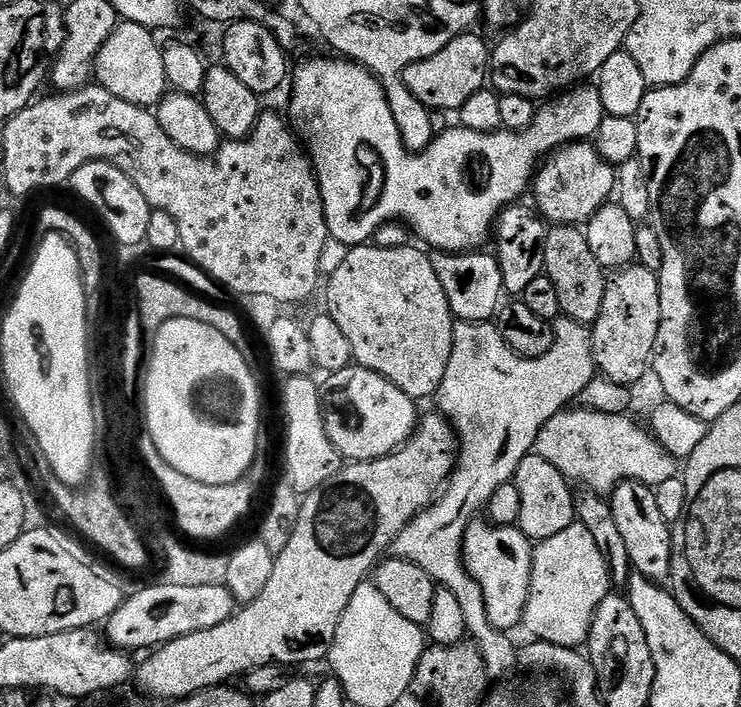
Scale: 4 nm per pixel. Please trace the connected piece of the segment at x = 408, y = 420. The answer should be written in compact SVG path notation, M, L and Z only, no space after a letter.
M353 366L338 370L323 381L324 425L330 442L348 462L377 460L397 452L416 431L417 401L407 396L394 382L369 368Z

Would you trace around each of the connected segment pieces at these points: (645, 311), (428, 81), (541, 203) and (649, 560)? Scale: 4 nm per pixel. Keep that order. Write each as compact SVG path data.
M637 262L630 264L626 268L615 269L608 276L606 282L606 298L602 298L602 314L598 314L595 324L591 325L592 330L592 353L594 354L594 362L596 363L599 375L604 376L610 382L615 384L627 384L629 386L636 386L636 383L643 378L644 375L649 375L650 369L654 364L654 357L656 354L656 343L658 342L658 326L660 325L660 319L662 318L662 302L660 301L660 278L657 273L646 270L643 266Z
M472 30L464 32L446 46L442 46L438 54L430 54L430 58L422 58L422 62L414 62L404 68L406 89L410 90L423 106L437 112L456 114L462 106L466 106L469 98L474 98L474 94L485 91L490 80L490 44L487 44L482 37L475 36L474 33L475 31Z
M577 142L557 148L541 163L534 177L536 204L539 215L553 225L587 225L588 220L601 206L613 199L616 191L616 168L602 154L595 143Z
M637 480L623 481L610 495L618 530L626 541L626 554L630 554L632 571L647 580L664 582L672 575L672 528L658 510L655 491Z

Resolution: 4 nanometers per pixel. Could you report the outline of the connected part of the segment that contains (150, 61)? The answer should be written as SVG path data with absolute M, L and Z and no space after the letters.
M127 22L117 23L116 28L106 38L96 56L94 80L99 87L110 90L114 98L122 98L140 108L151 109L160 103L169 91L166 70L162 67L164 49L161 41L156 41L149 29Z

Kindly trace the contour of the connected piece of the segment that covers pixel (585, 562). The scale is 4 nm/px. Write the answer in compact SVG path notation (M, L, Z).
M579 522L571 524L570 526L566 526L566 530L562 530L562 534L554 534L554 538L546 538L535 545L533 574L530 578L529 597L526 599L522 628L529 632L527 634L529 637L545 640L546 642L554 642L554 646L566 646L567 648L579 649L588 639L592 619L598 610L598 606L602 602L602 598L606 598L609 594L610 581L608 579L608 567L606 566L606 558L602 558L602 554L598 550L598 542L594 542L594 538L590 535L590 530L586 530L586 526L582 526Z

